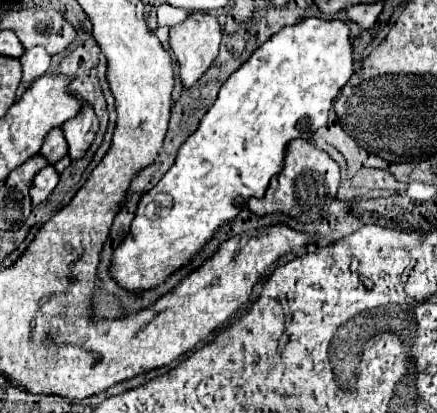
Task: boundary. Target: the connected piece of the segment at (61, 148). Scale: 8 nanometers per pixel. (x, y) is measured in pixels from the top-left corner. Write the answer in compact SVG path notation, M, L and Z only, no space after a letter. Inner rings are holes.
M61 130L51 132L51 134L45 138L45 144L43 144L43 148L41 148L41 154L47 158L49 164L55 164L55 162L59 162L61 158L65 158L65 154L67 154L67 142L65 142Z

